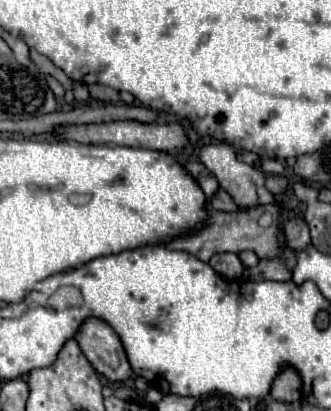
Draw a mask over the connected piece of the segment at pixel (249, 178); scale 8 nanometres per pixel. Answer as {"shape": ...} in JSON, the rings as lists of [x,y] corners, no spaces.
{"shape":[[[209,144],[199,148],[199,160],[215,174],[219,186],[225,188],[241,208],[251,208],[267,202],[275,202],[275,196],[267,192],[263,172],[239,162],[235,148],[229,144]]]}

